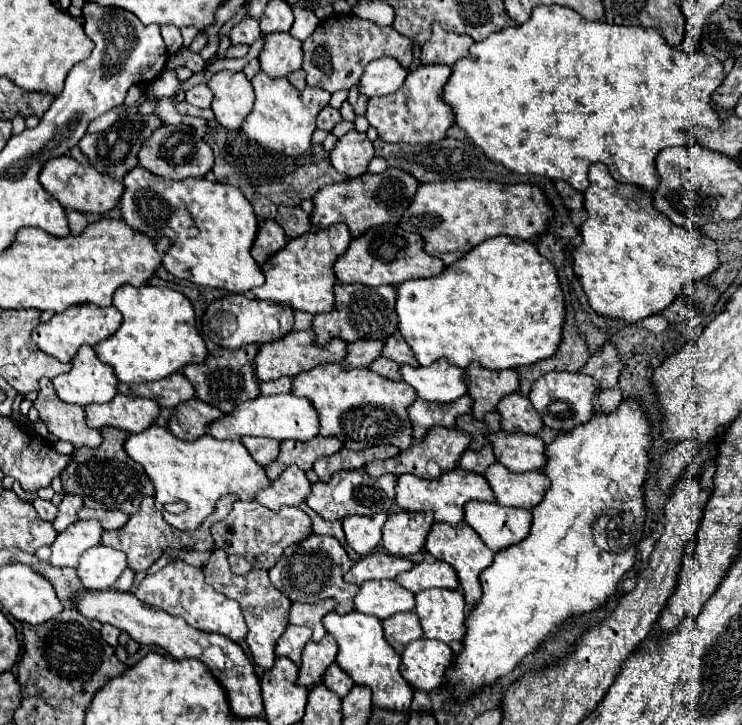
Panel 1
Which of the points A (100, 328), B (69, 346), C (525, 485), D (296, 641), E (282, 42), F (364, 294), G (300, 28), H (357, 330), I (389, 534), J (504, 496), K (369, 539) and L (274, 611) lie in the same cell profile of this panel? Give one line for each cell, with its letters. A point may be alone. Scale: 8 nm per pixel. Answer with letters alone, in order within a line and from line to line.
A B
C J
D
E
F H
G
I
K
L

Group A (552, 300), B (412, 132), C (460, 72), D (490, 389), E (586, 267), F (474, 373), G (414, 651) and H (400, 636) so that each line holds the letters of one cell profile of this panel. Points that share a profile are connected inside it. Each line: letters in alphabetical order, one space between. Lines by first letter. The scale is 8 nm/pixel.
A
B
C
D F
E
G
H

